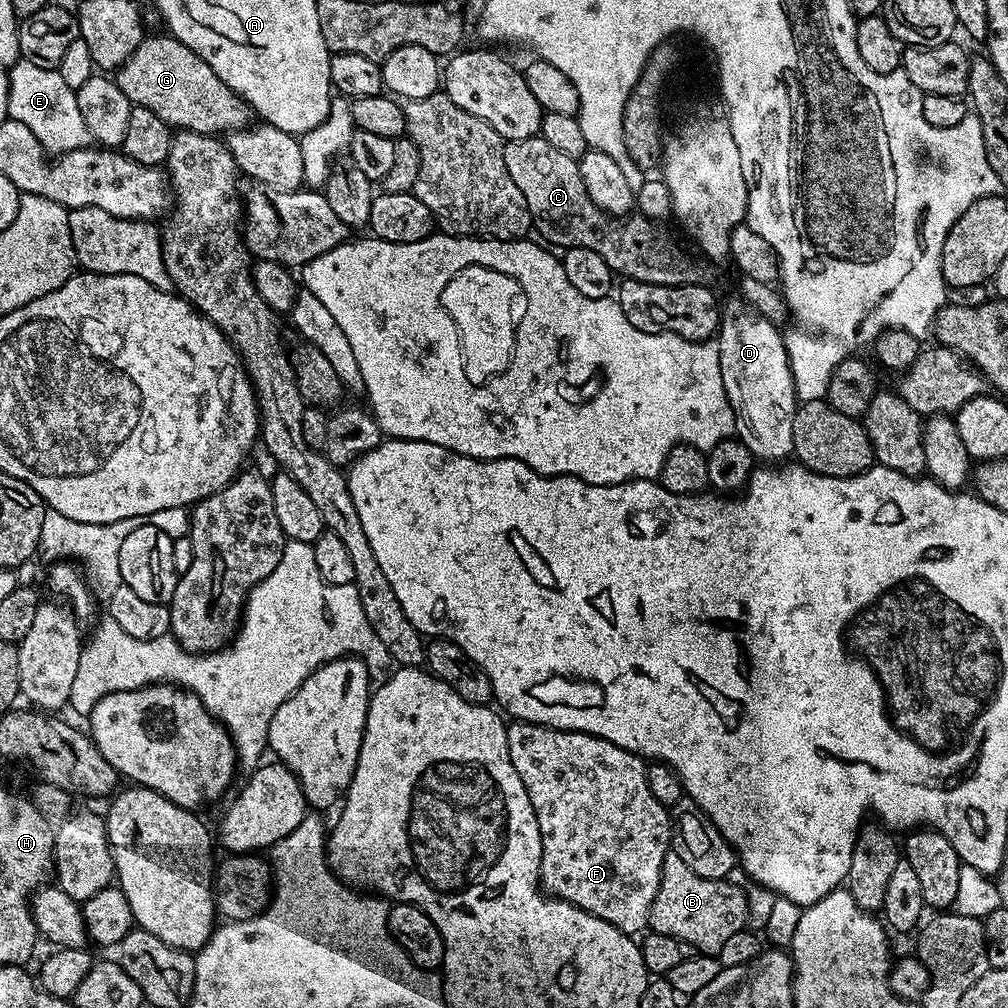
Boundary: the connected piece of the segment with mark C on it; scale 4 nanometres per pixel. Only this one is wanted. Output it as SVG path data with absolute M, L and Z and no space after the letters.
M540 135L507 141L504 157L506 170L510 170L510 178L514 178L514 186L518 186L518 190L522 190L522 198L526 198L526 206L532 215L532 228L537 232L535 235L545 245L557 244L565 250L585 248L600 252L602 258L606 258L606 266L610 266L620 278L670 286L708 286L713 283L713 265L695 251L687 252L664 229L667 227L663 223L647 220L639 214L606 219L603 210L590 202L586 186L582 186L578 161L570 158L570 154L561 154Z

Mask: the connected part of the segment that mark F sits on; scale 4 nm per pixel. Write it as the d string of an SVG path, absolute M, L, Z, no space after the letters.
M516 720L508 724L508 733L506 734L506 742L508 743L508 753L510 754L510 762L514 766L514 770L518 770L518 778L522 778L522 786L526 786L526 794L530 798L530 802L534 806L534 814L538 818L538 830L542 838L542 866L540 867L540 887L547 895L557 899L570 902L575 908L586 910L590 914L594 914L598 918L602 918L606 922L610 922L618 930L622 930L627 936L635 937L636 932L643 933L649 927L648 919L650 918L650 906L654 902L654 894L658 894L658 882L662 874L662 862L666 858L666 854L672 847L672 818L669 809L662 806L662 802L658 802L658 798L654 798L654 794L650 794L650 786L646 783L646 761L642 756L636 756L630 750L622 750L622 746L614 746L614 742L606 742L597 736L591 736L585 732L563 732L560 728L548 728L544 724L528 724L524 720Z

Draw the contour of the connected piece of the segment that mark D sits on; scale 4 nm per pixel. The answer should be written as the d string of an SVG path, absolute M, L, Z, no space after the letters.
M743 298L735 299L728 305L726 303L723 305L718 329L722 386L736 421L735 435L751 450L757 461L784 462L793 455L794 430L792 427L798 407L796 387L790 370L784 337L781 329L771 324L762 314L758 314L756 308L752 308Z

